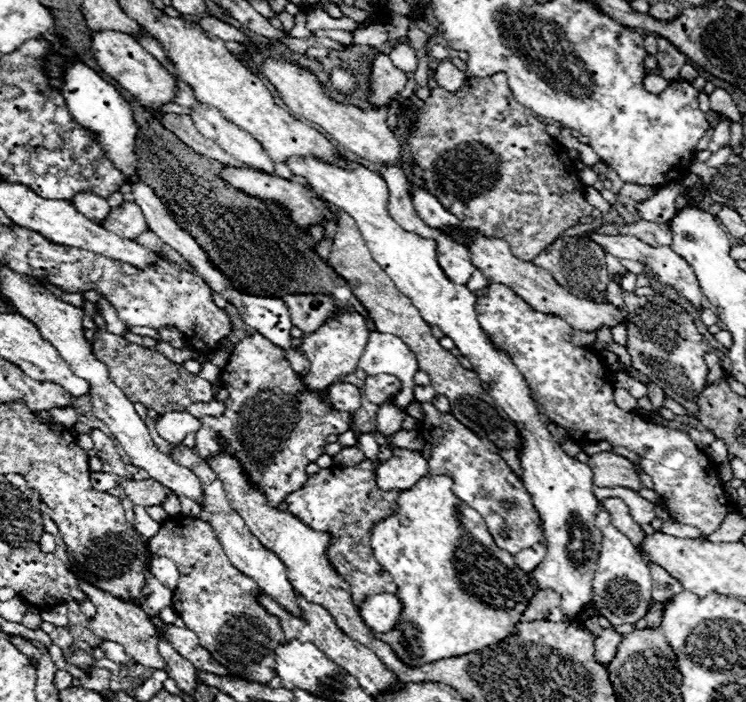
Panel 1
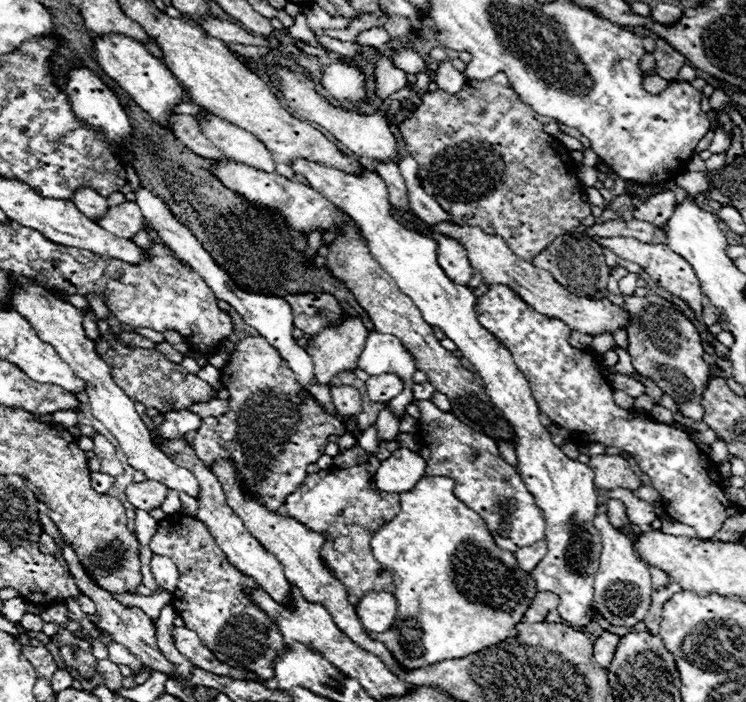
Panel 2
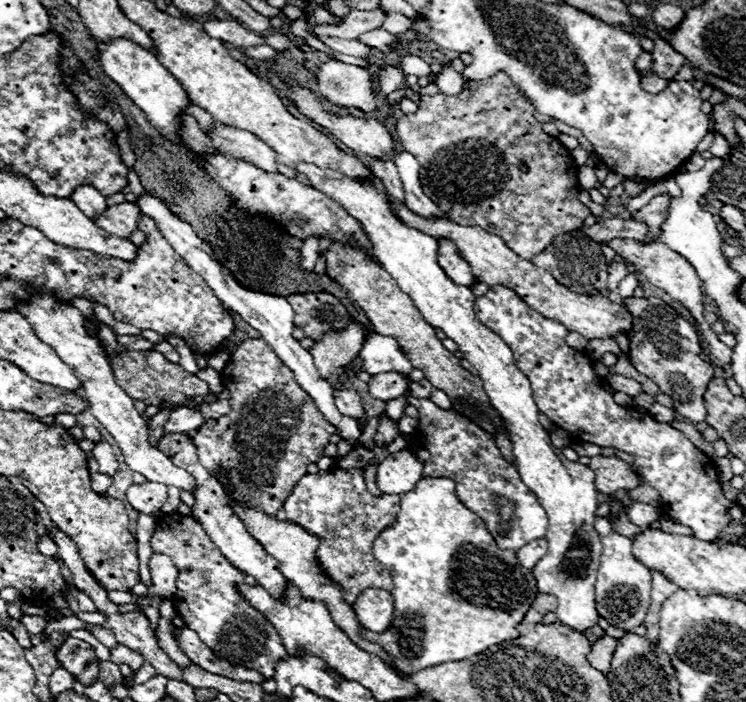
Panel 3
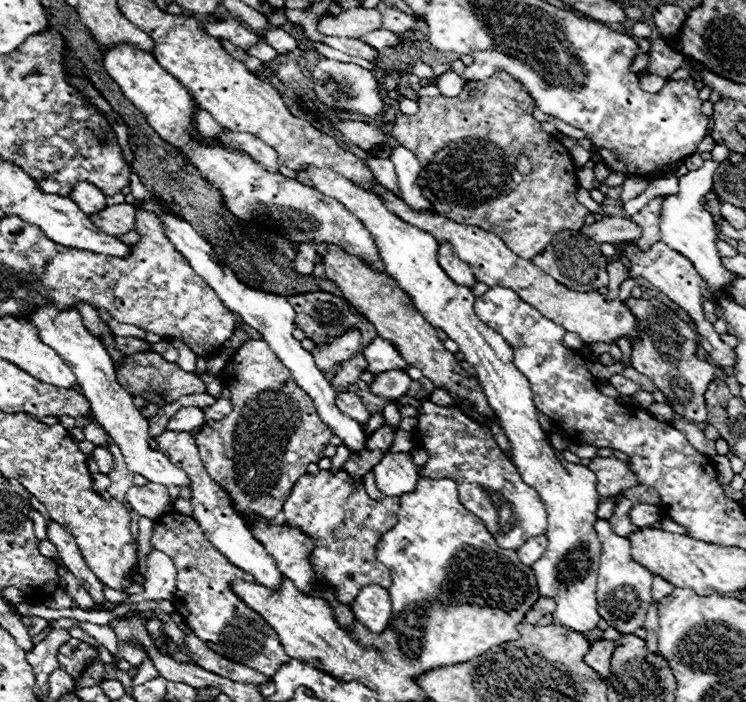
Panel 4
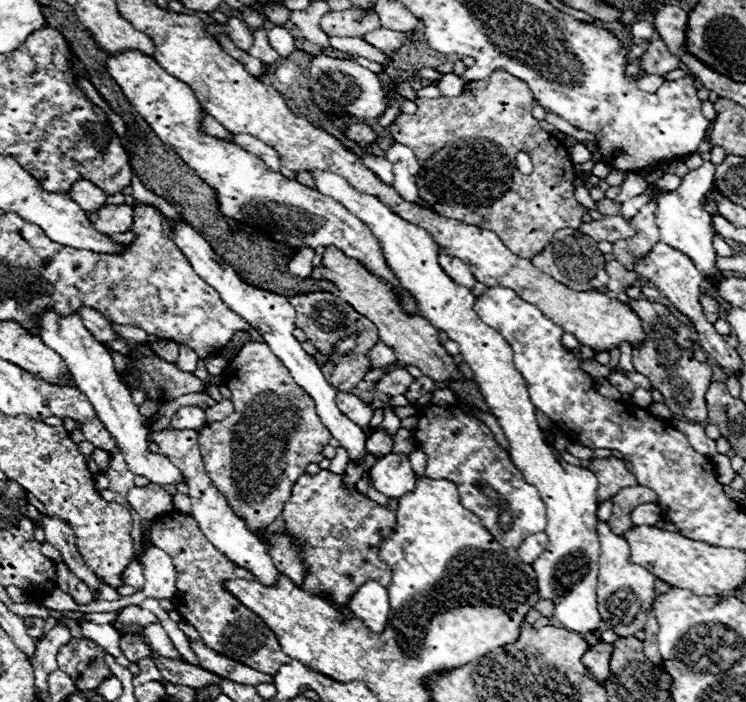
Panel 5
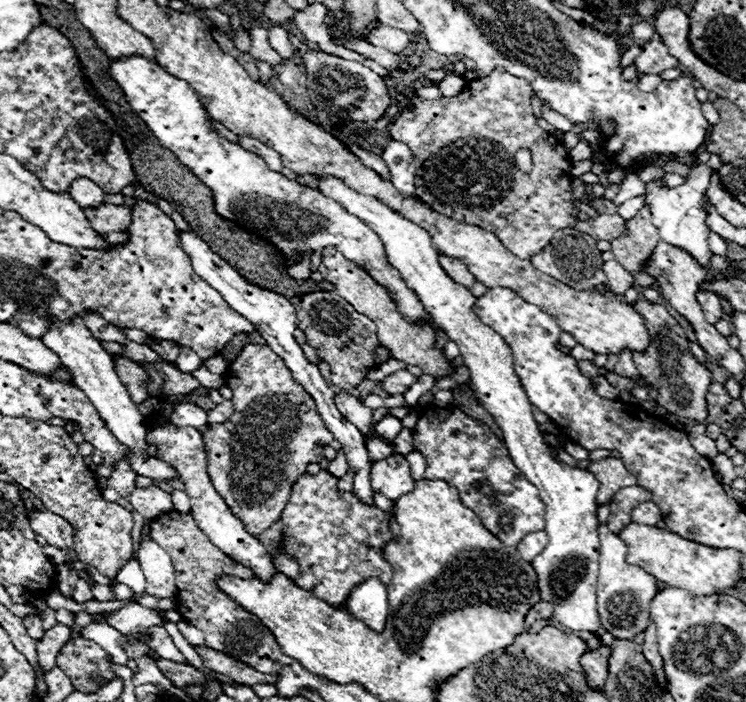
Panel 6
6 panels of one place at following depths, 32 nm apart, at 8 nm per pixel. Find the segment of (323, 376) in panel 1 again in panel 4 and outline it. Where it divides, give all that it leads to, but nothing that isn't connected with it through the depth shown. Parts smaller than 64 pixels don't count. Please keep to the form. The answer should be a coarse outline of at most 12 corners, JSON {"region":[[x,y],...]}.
{"region":[[360,332],[314,348],[320,372],[332,370],[360,348]]}

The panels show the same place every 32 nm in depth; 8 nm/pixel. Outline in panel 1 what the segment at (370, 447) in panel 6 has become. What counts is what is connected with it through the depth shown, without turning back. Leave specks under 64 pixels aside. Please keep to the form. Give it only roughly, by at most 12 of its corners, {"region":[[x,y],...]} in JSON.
{"region":[[392,398],[376,414],[376,430],[386,438],[396,434],[406,418]]}

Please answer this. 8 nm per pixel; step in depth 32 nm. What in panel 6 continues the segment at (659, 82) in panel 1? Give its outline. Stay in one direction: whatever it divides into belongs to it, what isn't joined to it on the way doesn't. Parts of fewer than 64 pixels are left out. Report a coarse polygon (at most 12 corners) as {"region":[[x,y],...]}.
{"region":[[640,76],[636,86],[652,92],[662,82],[660,76]]}

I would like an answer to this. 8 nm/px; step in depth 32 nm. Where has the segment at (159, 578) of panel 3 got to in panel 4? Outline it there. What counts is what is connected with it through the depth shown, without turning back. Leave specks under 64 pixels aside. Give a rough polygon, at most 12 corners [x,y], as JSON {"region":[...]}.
{"region":[[160,550],[146,558],[144,592],[122,603],[105,601],[93,611],[176,594],[176,566]]}

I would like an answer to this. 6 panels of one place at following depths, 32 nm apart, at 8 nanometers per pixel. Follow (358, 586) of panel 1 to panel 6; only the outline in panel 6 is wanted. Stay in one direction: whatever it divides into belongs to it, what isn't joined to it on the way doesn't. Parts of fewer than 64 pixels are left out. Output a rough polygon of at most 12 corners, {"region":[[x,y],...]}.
{"region":[[326,470],[280,516],[296,586],[340,606],[390,584],[388,520]]}

